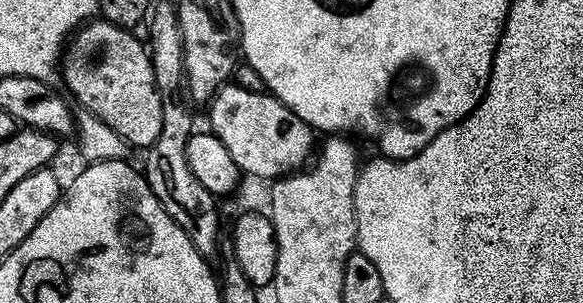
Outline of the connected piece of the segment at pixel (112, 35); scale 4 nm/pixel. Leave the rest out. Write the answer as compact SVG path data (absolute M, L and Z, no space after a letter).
M103 19L80 27L65 48L60 73L81 108L100 117L129 146L147 149L160 137L162 101L149 50L131 31Z

